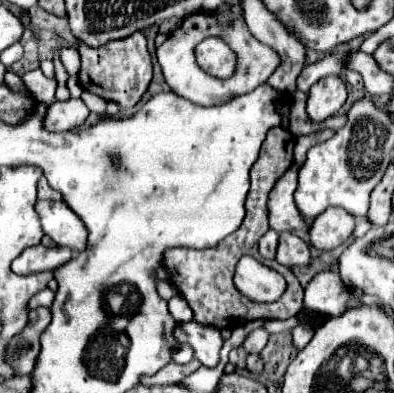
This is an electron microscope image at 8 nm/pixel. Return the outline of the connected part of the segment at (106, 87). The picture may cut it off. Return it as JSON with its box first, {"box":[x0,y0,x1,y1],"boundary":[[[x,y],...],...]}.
{"box":[78,32,152,114],"boundary":[[[134,32],[124,40],[116,40],[104,44],[100,48],[90,48],[78,42],[78,52],[82,60],[82,68],[78,73],[80,86],[96,96],[104,98],[106,102],[114,102],[120,106],[120,114],[140,102],[142,94],[148,90],[152,80],[152,60],[146,48],[146,38],[142,32]]]}

